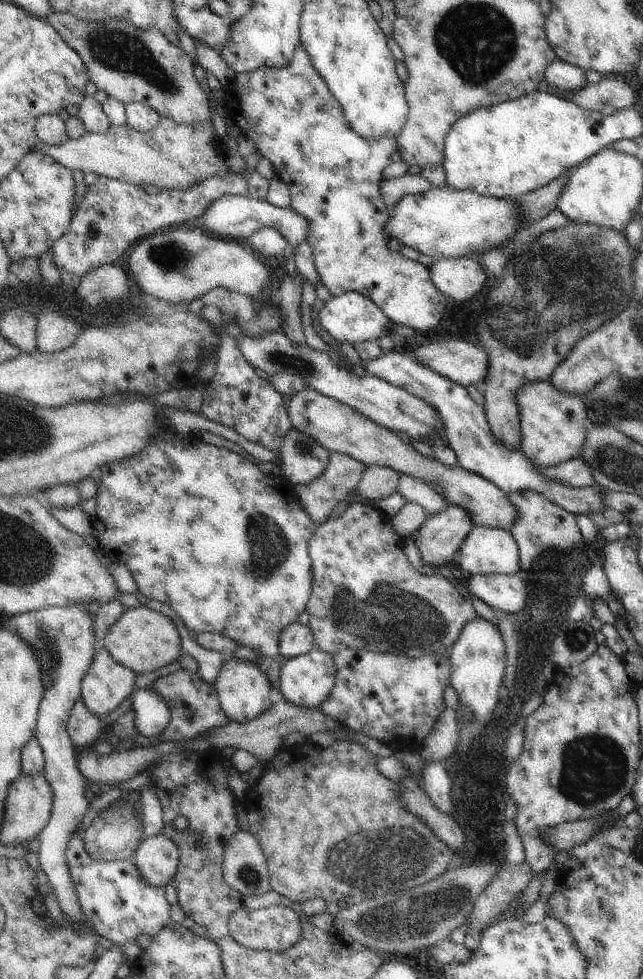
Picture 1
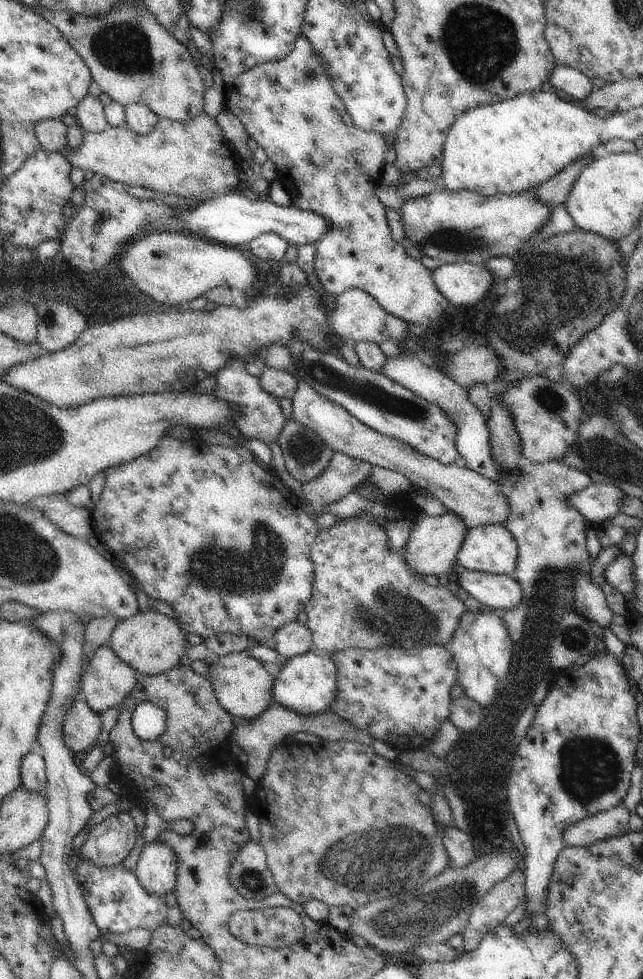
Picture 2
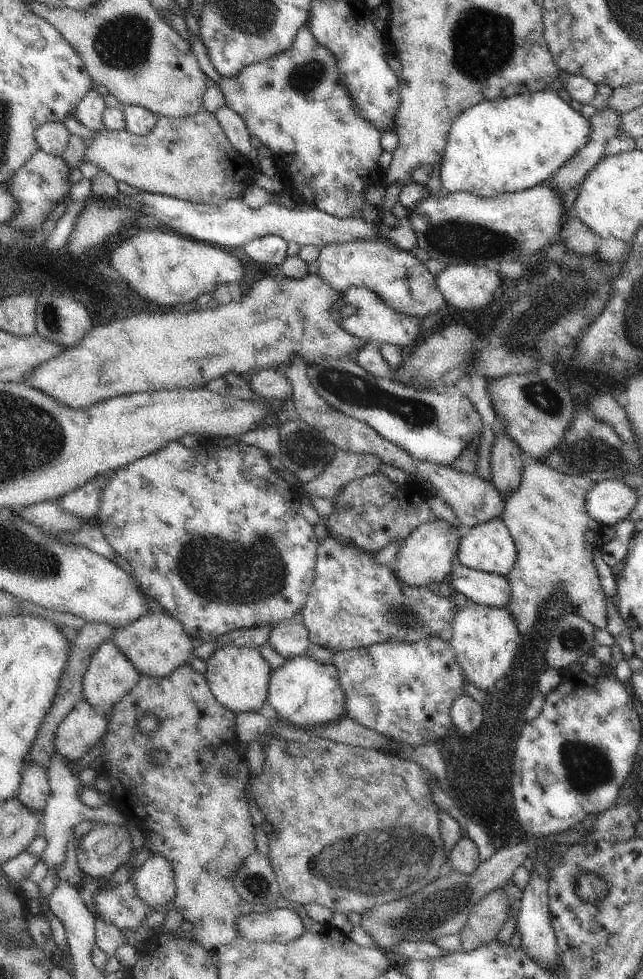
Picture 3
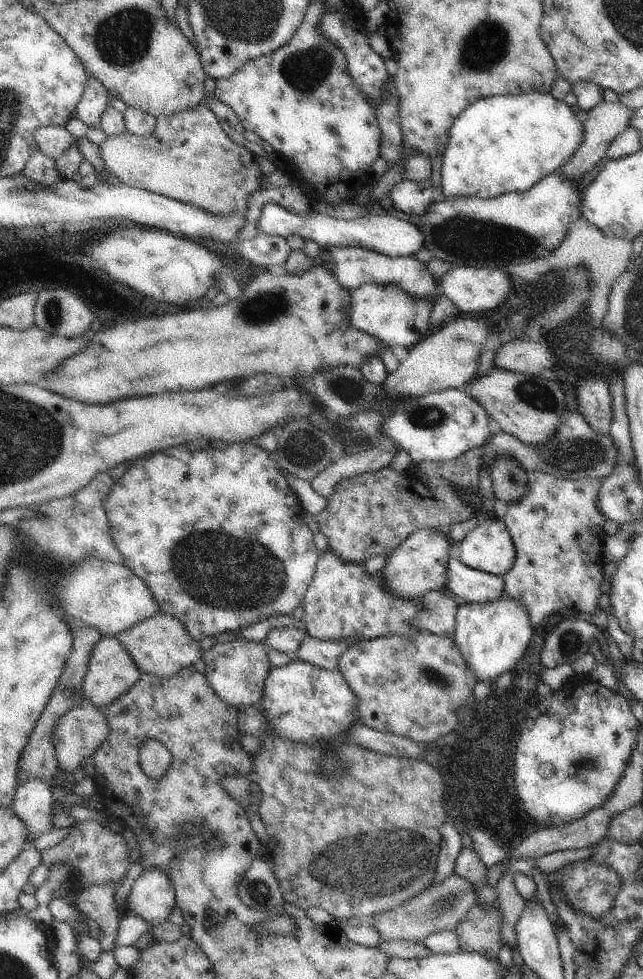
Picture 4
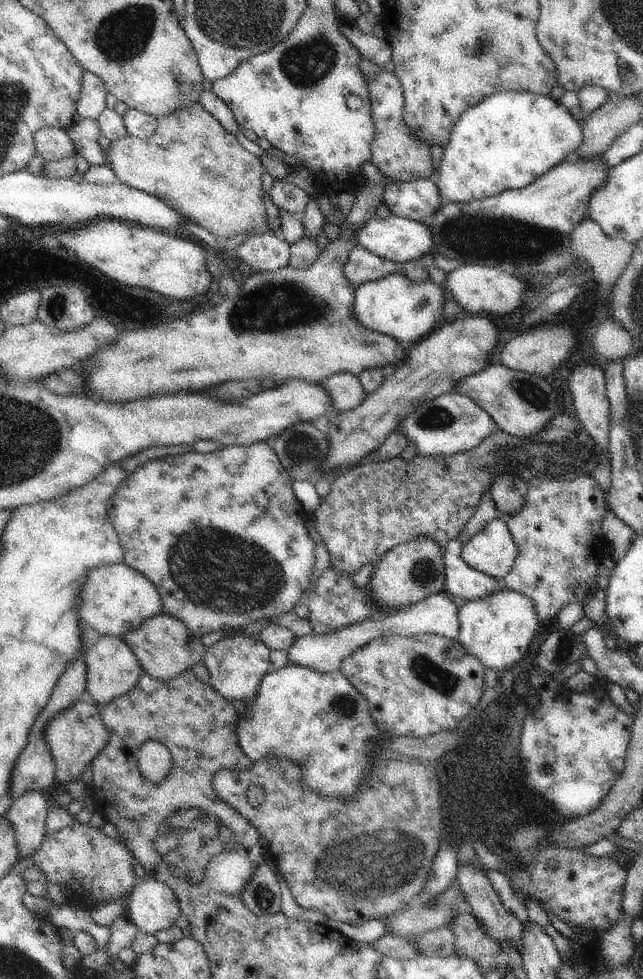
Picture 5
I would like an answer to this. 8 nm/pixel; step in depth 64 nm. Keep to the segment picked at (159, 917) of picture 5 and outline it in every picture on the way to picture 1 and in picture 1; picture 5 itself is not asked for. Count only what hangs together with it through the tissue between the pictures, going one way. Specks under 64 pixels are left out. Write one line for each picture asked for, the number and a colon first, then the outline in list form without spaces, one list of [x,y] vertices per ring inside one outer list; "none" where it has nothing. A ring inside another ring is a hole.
1: [[[157,834],[141,842],[139,850],[135,852],[135,862],[143,876],[147,876],[149,884],[165,890],[169,880],[177,874],[179,850],[169,838]]]
2: [[[157,840],[147,844],[139,856],[137,876],[149,894],[165,898],[167,892],[175,892],[177,858],[173,848]]]
3: [[[151,854],[149,860],[137,870],[135,880],[143,902],[147,902],[153,908],[153,912],[165,914],[173,906],[177,888],[171,866],[161,854]]]
4: [[[155,866],[151,870],[145,868],[133,886],[129,902],[133,916],[141,916],[143,920],[151,922],[153,928],[167,922],[169,914],[175,910],[175,890],[165,870]]]

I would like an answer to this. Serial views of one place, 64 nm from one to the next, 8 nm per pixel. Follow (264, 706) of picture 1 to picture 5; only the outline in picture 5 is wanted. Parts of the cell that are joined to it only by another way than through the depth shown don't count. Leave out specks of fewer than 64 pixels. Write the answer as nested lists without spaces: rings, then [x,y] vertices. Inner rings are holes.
[[[253,634],[253,636],[233,636],[233,638],[213,638],[207,642],[205,648],[205,658],[203,658],[203,666],[209,672],[209,684],[211,688],[227,702],[239,700],[249,704],[255,694],[257,688],[261,684],[261,680],[271,674],[271,662],[269,662],[269,652],[267,646]]]

